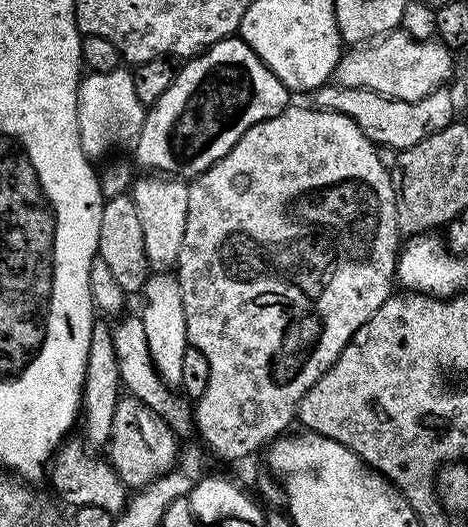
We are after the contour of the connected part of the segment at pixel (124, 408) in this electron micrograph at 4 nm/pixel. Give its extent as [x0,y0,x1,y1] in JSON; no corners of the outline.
[108,395,180,491]

